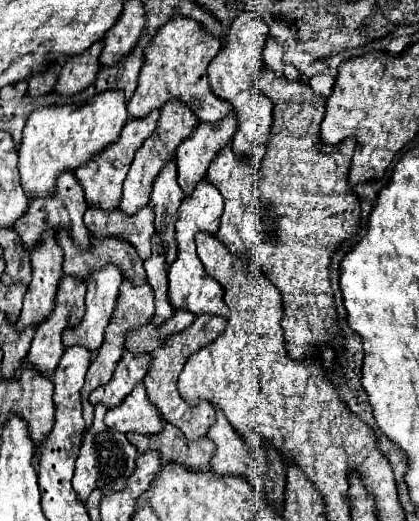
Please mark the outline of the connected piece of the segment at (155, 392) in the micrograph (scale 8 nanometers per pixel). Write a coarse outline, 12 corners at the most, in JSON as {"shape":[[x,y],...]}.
{"shape":[[197,316],[151,354],[151,404],[189,440],[207,436],[215,408],[177,392],[189,356],[217,340],[227,318]]}

